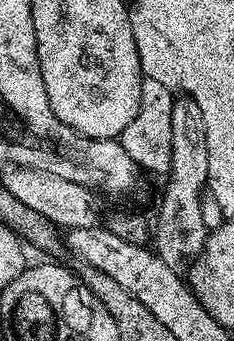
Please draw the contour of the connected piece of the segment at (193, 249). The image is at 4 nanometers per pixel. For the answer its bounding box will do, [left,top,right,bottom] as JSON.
[152,95,208,267]

